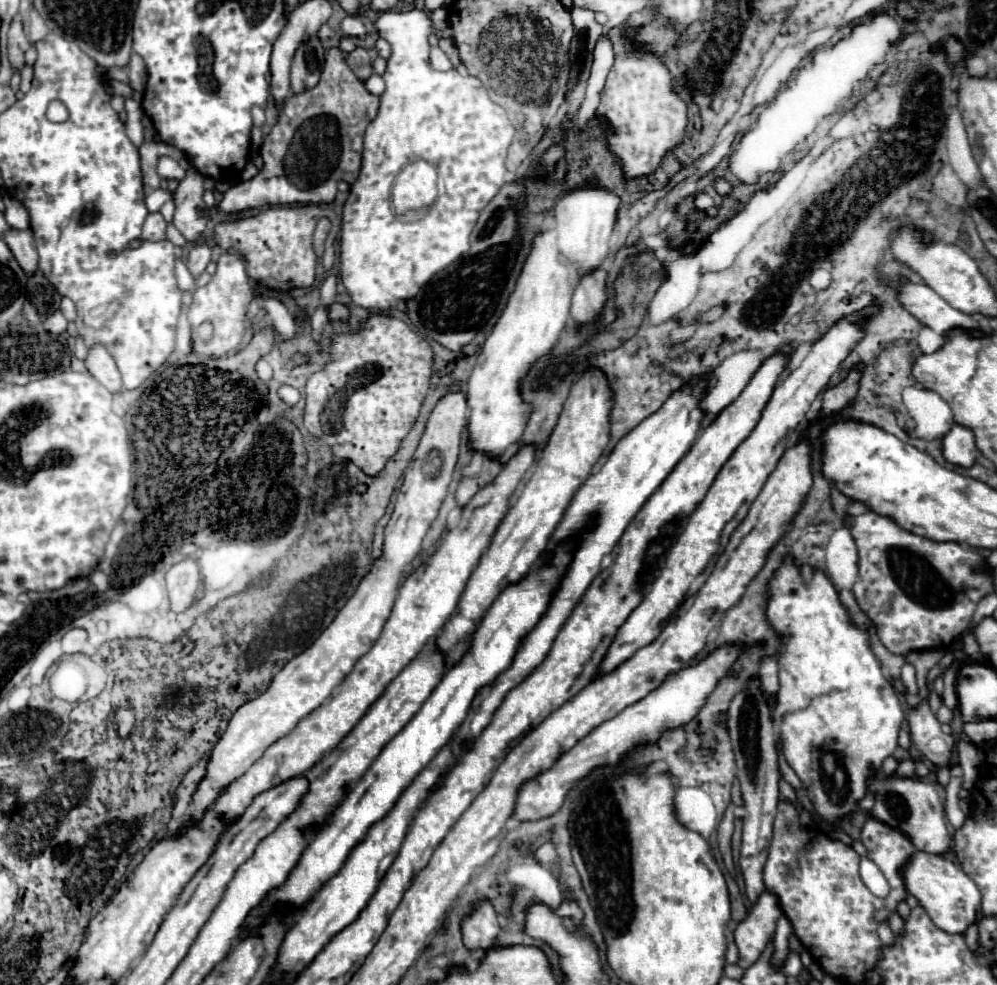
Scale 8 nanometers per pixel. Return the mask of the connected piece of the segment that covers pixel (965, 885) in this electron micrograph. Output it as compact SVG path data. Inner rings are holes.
M915 851L915 855L911 857L911 863L907 863L905 867L905 885L907 891L919 899L921 907L929 913L931 921L947 931L947 933L957 933L957 935L965 935L967 927L979 921L979 909L981 909L981 893L975 887L975 883L971 881L971 877L967 877L963 873L961 867L957 867L953 861L949 861L947 857L939 857L939 855L927 855L923 851Z

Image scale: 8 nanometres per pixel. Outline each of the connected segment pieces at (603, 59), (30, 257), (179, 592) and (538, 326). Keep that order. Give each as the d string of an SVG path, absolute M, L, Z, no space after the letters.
M605 32L596 43L593 51L593 69L591 69L591 77L589 77L589 85L587 85L587 95L585 101L577 113L577 131L585 131L585 123L593 117L595 107L599 105L599 91L605 85L607 73L611 69L611 63L614 62L614 52L611 40Z
M9 229L3 237L3 241L11 247L11 253L15 255L17 263L23 267L23 271L27 275L35 275L39 269L39 257L37 257L37 249L35 249L35 239L33 233L27 231L15 231Z
M183 559L173 565L167 573L167 589L171 599L171 609L185 611L193 603L195 589L199 585L199 573L195 559Z
M595 185L565 193L555 205L557 227L535 237L515 291L491 335L485 339L467 383L467 447L471 451L497 459L509 445L521 439L531 415L531 405L521 397L519 383L527 377L537 359L553 351L563 329L569 325L571 295L579 281L599 269L609 255L609 239L617 219L617 207L619 197L601 191Z

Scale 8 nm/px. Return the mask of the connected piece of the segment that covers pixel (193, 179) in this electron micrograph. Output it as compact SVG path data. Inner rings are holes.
M189 169L173 193L173 225L189 243L195 243L203 235L209 221L209 215L205 211L207 207L203 203L203 191L203 175L199 175L195 169Z

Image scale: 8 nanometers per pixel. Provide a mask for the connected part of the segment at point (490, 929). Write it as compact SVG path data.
M483 901L475 907L475 911L471 915L467 915L461 923L461 931L463 931L463 943L469 951L489 951L495 947L497 939L499 939L499 919L497 913L493 911L491 903Z

